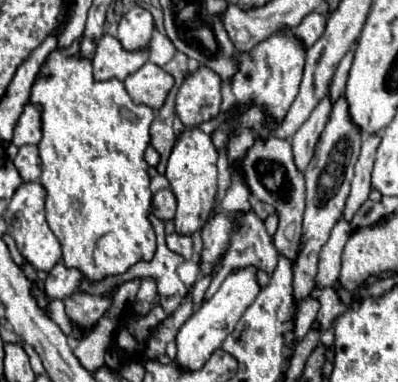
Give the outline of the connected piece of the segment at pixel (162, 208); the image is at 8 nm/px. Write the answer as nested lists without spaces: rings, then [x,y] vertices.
[[[163,189],[163,191],[155,193],[155,197],[153,197],[153,213],[161,221],[171,221],[175,217],[175,209],[177,209],[177,199],[175,199],[171,189]]]

